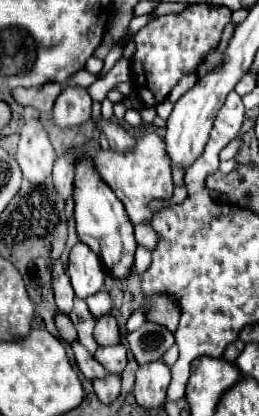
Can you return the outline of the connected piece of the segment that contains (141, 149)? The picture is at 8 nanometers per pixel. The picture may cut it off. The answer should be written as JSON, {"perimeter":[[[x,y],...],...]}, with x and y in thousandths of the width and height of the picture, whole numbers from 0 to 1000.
{"perimeter":[[[571,317],[525,332],[525,351],[502,365],[440,365],[440,361],[378,361],[363,375],[363,404],[386,428],[440,457],[440,466],[479,490],[502,529],[517,538],[571,534],[595,510],[571,500],[587,481],[656,481],[664,476],[664,413],[656,413],[656,380],[641,370],[641,341],[602,317]]]}

